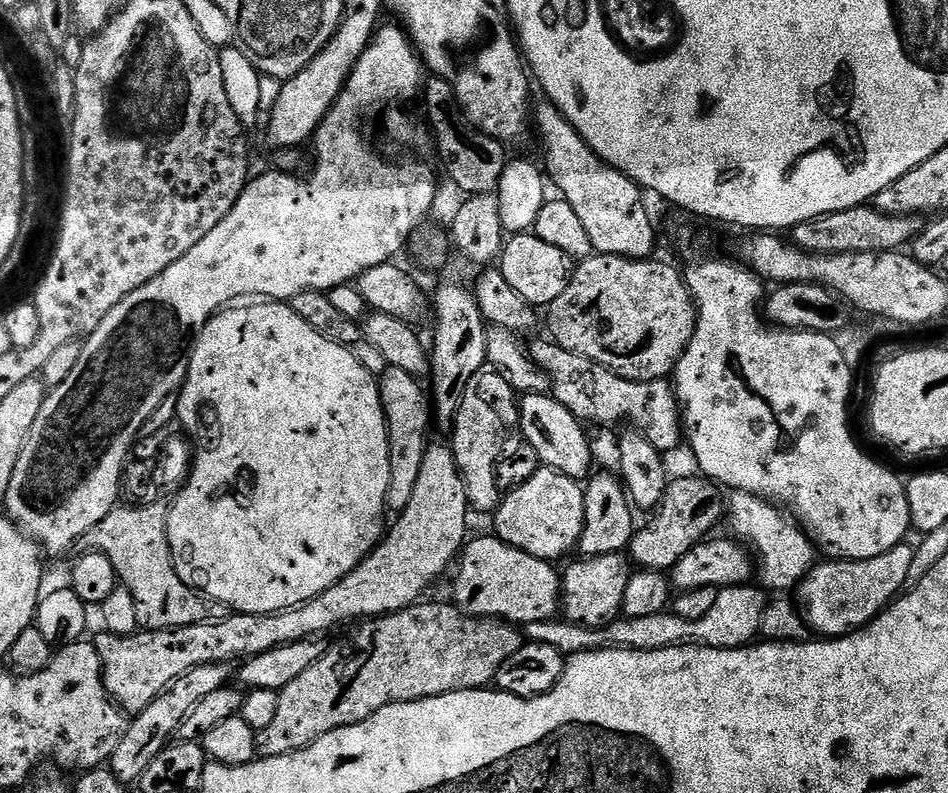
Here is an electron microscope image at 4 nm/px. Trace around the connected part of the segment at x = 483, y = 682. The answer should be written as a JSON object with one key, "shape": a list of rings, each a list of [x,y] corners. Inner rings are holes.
{"shape":[[[417,602],[411,608],[379,617],[372,637],[360,648],[357,656],[344,660],[340,652],[325,651],[324,657],[310,670],[302,670],[290,686],[280,691],[278,710],[270,726],[256,734],[256,755],[260,758],[285,756],[310,746],[322,734],[330,734],[339,728],[354,726],[370,718],[388,704],[401,704],[434,698],[462,690],[484,690],[495,681],[498,666],[520,649],[522,632],[517,625],[507,620],[489,616],[469,616],[461,612],[455,603],[424,604]]]}

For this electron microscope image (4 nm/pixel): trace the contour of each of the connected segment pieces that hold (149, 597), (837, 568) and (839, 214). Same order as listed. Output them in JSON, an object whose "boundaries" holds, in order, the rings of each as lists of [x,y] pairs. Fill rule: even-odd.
{"boundaries":[[[[160,498],[150,506],[141,508],[117,506],[110,514],[106,514],[106,518],[102,518],[102,522],[98,522],[98,526],[90,529],[82,541],[85,549],[95,549],[110,558],[117,581],[130,590],[130,594],[134,594],[140,628],[149,632],[202,624],[219,617],[222,612],[221,605],[187,588],[182,578],[178,578],[168,549],[168,509],[169,505],[163,504]]],[[[905,542],[894,546],[894,550],[886,550],[886,554],[878,554],[878,558],[866,558],[865,560],[829,559],[824,562],[828,564],[817,563],[812,571],[800,581],[794,592],[795,603],[809,629],[816,631],[817,628],[820,631],[817,633],[824,638],[846,636],[849,632],[864,627],[874,617],[879,616],[905,591],[906,574],[910,574],[910,562],[914,562],[914,554],[916,553],[916,548],[910,544]]],[[[861,206],[850,210],[838,210],[834,214],[810,218],[810,222],[797,224],[791,229],[790,240],[803,252],[827,256],[899,252],[919,232],[924,231],[924,226],[925,221],[920,216],[888,216],[874,206]]]]}

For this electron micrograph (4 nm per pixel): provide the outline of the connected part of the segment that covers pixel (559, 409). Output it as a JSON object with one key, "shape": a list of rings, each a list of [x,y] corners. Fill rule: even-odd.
{"shape":[[[528,394],[519,401],[518,407],[519,431],[523,440],[534,446],[543,467],[553,468],[555,472],[579,481],[583,481],[593,471],[592,448],[588,445],[587,434],[584,433],[585,425],[574,414],[570,414],[566,406],[562,406],[550,394]]]}

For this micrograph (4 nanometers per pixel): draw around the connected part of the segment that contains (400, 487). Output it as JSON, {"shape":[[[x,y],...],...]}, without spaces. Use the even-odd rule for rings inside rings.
{"shape":[[[390,367],[385,368],[383,374],[378,377],[380,401],[388,423],[390,450],[390,486],[386,508],[392,514],[399,514],[406,502],[410,502],[410,494],[414,490],[414,482],[418,478],[418,470],[424,457],[424,423],[430,420],[430,400],[425,389],[424,392],[420,389],[420,382],[417,377],[406,374],[406,370]]]}

